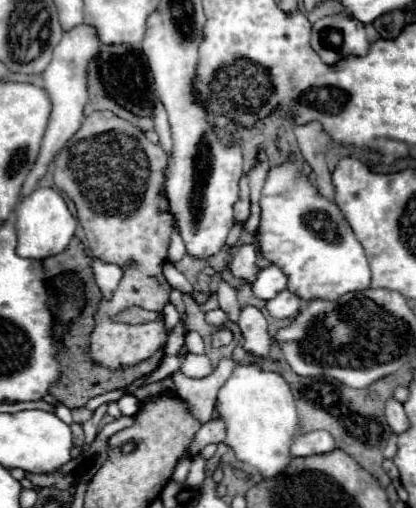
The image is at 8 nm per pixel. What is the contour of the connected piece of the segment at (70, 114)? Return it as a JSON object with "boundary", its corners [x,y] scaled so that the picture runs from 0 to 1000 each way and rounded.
{"boundary":[[[202,45],[159,61],[149,81],[135,89],[135,100],[125,104],[125,120],[101,144],[101,171],[115,179],[120,199],[125,199],[120,242],[115,242],[115,254],[101,274],[96,305],[53,364],[48,388],[72,384],[91,368],[91,356],[111,344],[120,317],[139,305],[139,297],[154,289],[154,281],[192,254],[197,234],[202,234],[202,211],[216,191],[212,187],[212,124],[221,116],[231,116],[231,100],[240,100],[240,93],[245,93],[245,85],[231,69],[231,53],[212,53]]]}

